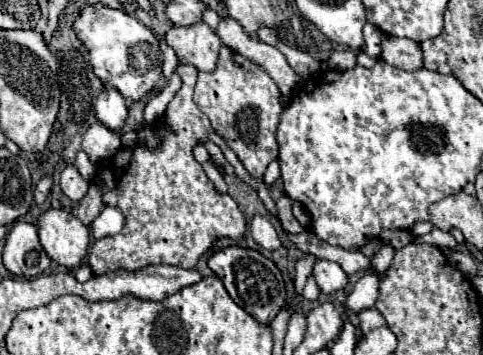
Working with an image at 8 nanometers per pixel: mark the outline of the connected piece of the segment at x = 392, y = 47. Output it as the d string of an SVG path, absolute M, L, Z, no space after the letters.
M382 36L382 60L402 70L422 68L422 52L418 44L410 38Z

